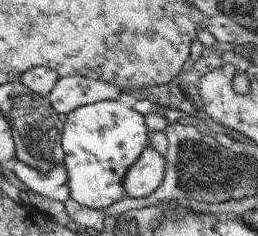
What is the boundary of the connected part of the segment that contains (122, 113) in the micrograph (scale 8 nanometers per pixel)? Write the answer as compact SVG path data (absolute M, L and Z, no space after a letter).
M104 100L77 107L66 114L61 135L69 197L91 210L103 210L124 199L122 177L146 147L144 116L116 100Z

